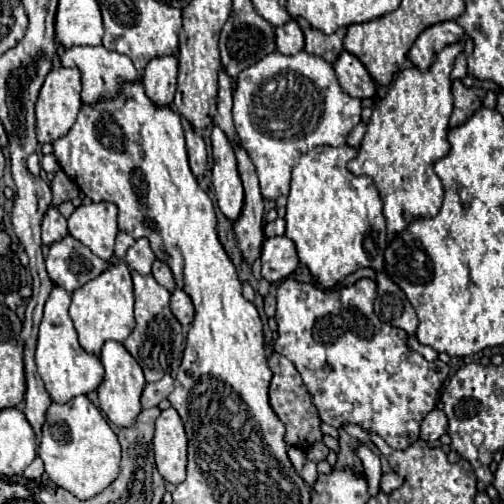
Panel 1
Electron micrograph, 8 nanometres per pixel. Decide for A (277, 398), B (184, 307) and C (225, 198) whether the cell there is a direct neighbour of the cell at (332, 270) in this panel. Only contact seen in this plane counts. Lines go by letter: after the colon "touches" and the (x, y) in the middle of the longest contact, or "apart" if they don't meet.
A: apart
B: apart
C: apart

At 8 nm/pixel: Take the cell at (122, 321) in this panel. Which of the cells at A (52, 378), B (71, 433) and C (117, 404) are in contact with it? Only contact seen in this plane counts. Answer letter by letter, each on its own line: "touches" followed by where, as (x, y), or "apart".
A: touches (76, 331)
B: apart
C: touches (109, 339)

